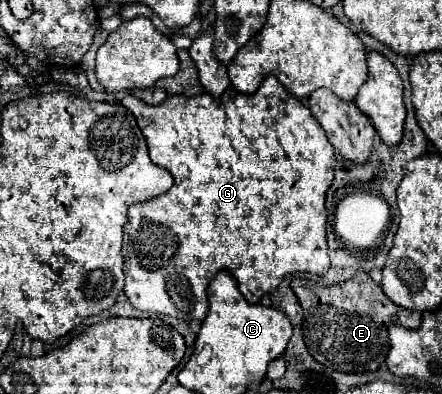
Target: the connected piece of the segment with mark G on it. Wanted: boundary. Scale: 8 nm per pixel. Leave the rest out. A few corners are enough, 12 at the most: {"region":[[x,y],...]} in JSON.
{"region":[[274,75],[158,107],[124,293],[202,321],[330,269],[334,149]]}

